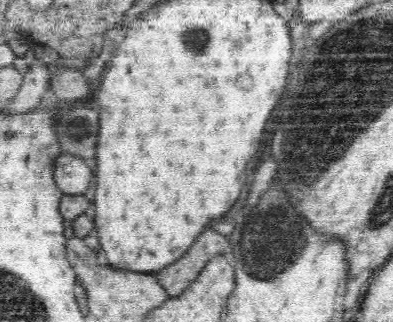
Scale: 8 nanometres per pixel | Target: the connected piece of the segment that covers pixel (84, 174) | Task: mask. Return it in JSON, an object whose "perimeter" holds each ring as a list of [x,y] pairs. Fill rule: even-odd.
{"perimeter":[[[65,153],[55,162],[54,179],[64,194],[84,195],[94,178],[95,173],[86,164],[86,159],[76,154]]]}

